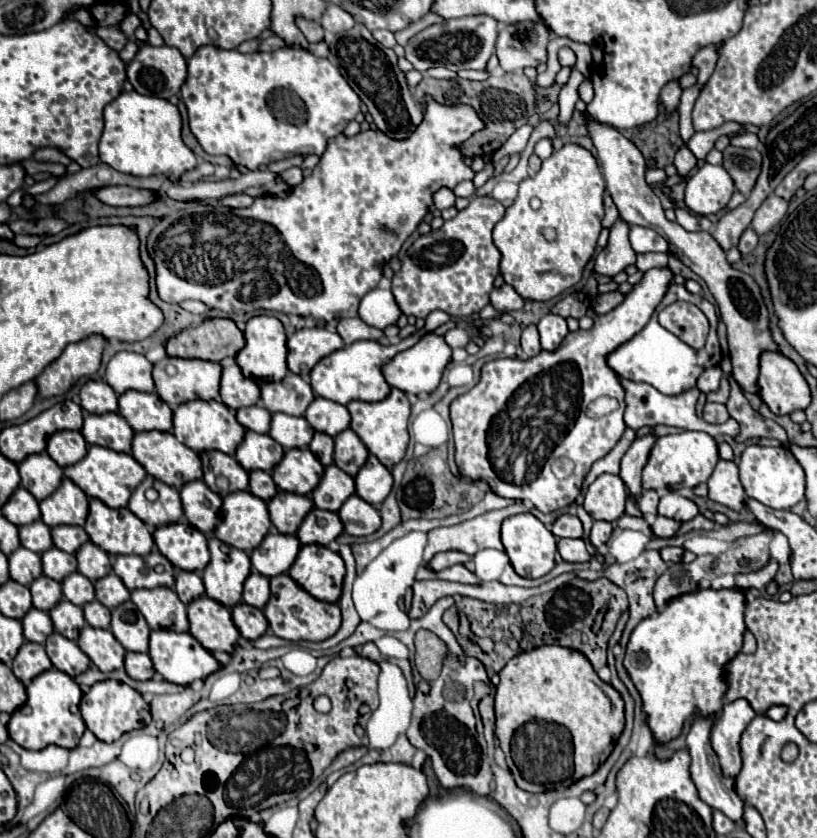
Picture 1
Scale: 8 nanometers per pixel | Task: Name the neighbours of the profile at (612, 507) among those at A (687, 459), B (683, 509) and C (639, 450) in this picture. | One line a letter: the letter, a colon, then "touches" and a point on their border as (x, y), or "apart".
A: apart
B: apart
C: touches (624, 483)

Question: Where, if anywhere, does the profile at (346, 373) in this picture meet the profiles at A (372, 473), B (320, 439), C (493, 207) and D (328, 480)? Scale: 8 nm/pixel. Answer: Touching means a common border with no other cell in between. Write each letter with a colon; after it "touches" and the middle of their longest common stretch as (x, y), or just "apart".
A: apart
B: apart
C: touches (440, 310)
D: apart

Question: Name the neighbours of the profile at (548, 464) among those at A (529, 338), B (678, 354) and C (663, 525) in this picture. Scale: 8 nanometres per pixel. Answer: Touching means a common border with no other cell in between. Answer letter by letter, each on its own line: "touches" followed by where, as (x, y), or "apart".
A: touches (533, 356)
B: touches (633, 334)
C: apart

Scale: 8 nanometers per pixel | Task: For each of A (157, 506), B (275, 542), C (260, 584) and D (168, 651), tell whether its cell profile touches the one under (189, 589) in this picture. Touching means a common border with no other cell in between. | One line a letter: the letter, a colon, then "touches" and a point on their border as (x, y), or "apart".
A: apart
B: apart
C: apart
D: apart

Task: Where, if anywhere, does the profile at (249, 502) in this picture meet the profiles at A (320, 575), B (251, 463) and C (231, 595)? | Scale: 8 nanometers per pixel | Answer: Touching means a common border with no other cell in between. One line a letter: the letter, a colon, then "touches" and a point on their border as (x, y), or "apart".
A: apart
B: apart
C: touches (230, 544)

